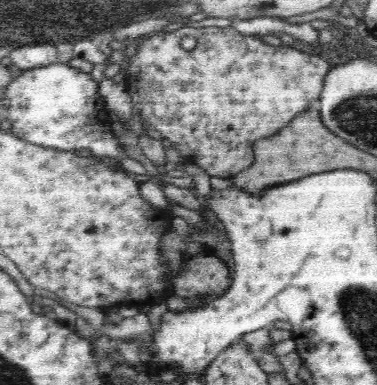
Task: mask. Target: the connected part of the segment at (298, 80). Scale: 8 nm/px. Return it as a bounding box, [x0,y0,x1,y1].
[126,26,329,177]

